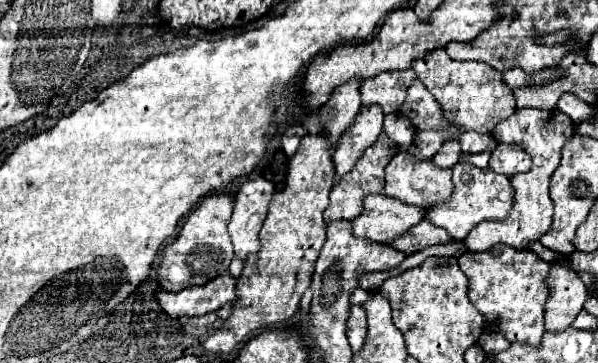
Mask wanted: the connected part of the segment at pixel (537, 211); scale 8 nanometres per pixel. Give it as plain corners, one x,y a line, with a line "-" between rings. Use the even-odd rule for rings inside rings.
518,108
514,112
514,116
498,122
498,126
492,132
492,138
496,142
522,144
526,148
526,152
532,156
534,162
532,162
532,168
528,172
514,174
510,178
510,184
514,188
514,206
512,206
510,214
504,220
484,220
484,222
480,222
464,240
468,244
468,250
484,252
484,250
490,250
496,244
510,244
514,248
528,248
528,244
532,240
542,238
546,228
550,228
552,210
554,210
552,200
548,196
550,176
558,168
562,144
566,140
570,140
570,136
574,136
572,120
558,110
542,112
542,110
536,110
536,108

